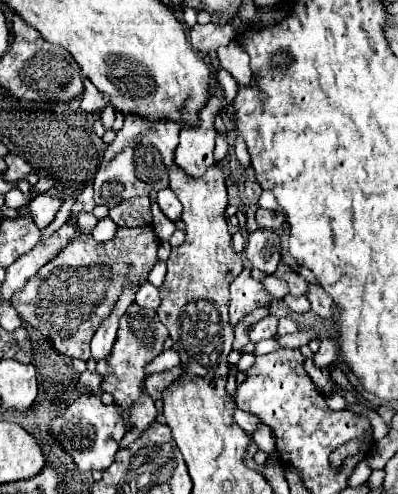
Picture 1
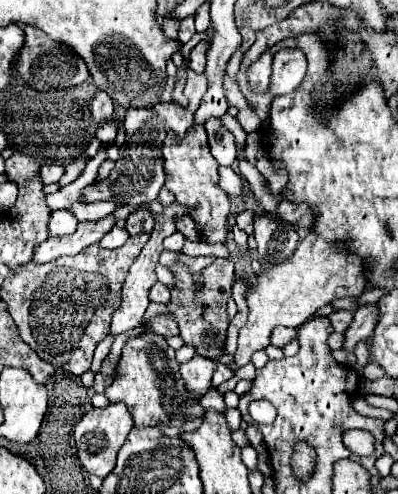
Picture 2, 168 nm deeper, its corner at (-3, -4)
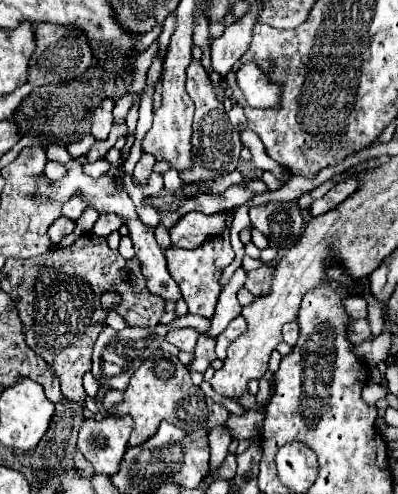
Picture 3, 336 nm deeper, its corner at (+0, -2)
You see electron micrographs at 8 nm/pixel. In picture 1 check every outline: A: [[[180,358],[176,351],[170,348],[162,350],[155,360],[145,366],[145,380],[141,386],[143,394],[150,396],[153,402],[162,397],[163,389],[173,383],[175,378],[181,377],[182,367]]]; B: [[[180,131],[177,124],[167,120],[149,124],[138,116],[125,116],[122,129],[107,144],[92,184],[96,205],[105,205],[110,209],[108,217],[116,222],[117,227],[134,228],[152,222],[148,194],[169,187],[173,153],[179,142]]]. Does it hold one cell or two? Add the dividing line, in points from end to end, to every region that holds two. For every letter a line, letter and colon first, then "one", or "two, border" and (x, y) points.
A: two, border (179, 365), (168, 370), (152, 372), (146, 377)
B: two, border (147, 196), (137, 195), (131, 199), (124, 199), (109, 208)

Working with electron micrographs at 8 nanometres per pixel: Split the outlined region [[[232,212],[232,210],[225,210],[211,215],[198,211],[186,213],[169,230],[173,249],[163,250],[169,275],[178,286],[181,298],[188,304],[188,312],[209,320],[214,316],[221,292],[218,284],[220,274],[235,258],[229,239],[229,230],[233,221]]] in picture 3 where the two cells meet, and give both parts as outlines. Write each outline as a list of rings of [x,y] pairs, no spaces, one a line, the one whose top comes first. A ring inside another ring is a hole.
[[[225,210],[211,215],[198,211],[186,213],[169,230],[173,249],[193,250],[201,247],[210,237],[221,235],[232,212]]]
[[[233,213],[229,214],[227,228],[219,236],[210,237],[205,240],[201,247],[193,250],[163,250],[168,265],[169,275],[174,279],[175,284],[181,292],[181,298],[188,304],[188,312],[201,315],[211,320],[214,316],[221,287],[218,284],[220,274],[227,265],[234,261],[235,253],[230,245],[229,230],[233,221]]]

